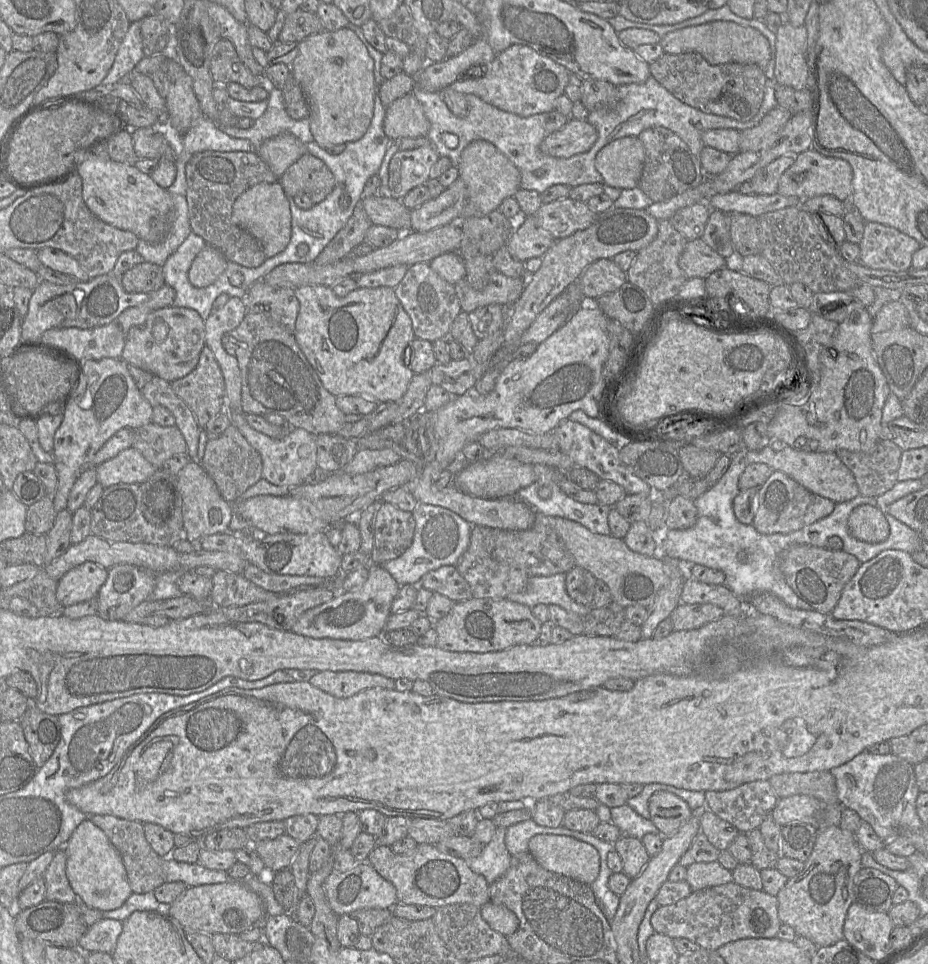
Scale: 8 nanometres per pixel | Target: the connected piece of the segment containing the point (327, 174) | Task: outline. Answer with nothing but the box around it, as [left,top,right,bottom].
[278,153,336,204]

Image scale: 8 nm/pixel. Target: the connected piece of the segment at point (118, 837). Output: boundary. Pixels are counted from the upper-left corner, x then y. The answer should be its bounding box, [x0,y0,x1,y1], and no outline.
[89,815,165,894]

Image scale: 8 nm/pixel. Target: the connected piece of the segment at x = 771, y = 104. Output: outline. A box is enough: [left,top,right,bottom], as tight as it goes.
[588,5,778,157]

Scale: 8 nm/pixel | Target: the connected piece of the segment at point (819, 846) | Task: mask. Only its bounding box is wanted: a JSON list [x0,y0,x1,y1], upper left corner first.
[776,826,862,947]

